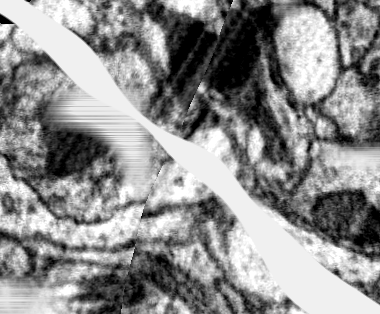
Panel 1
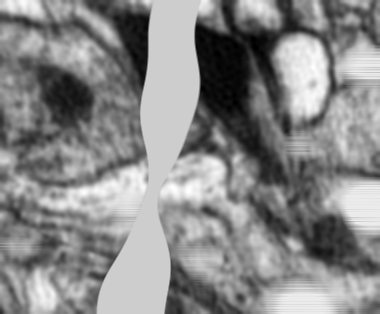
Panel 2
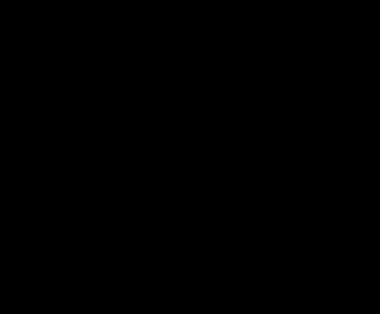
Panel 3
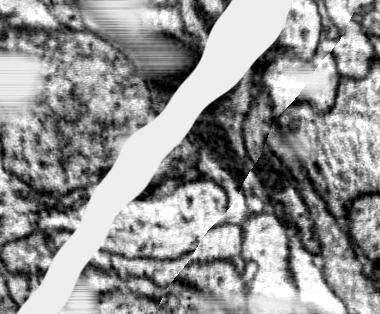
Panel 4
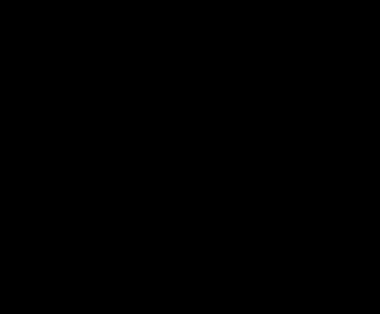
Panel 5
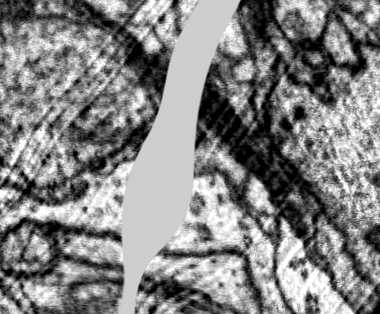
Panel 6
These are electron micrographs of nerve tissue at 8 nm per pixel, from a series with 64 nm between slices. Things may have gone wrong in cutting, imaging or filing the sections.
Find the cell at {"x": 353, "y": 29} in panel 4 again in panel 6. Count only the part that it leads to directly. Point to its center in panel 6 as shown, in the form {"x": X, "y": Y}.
{"x": 339, "y": 46}

